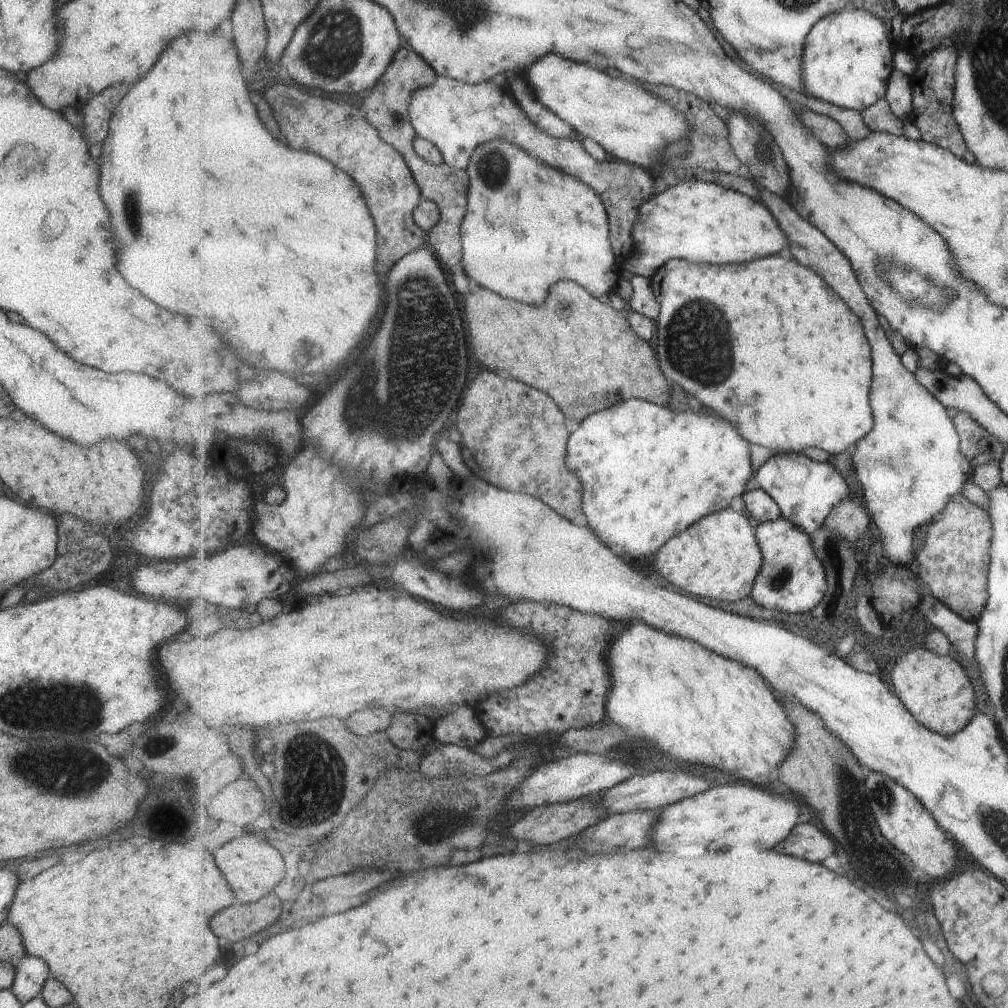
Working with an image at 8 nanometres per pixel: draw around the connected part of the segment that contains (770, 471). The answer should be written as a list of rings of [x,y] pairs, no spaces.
[[[776,453],[756,471],[753,485],[765,490],[778,502],[783,517],[807,534],[813,534],[827,520],[833,507],[849,497],[851,490],[843,477],[828,460],[817,462],[803,453]]]

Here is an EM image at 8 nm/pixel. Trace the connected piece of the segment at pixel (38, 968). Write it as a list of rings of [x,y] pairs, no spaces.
[[[23,955],[13,965],[14,979],[10,986],[13,996],[21,1003],[40,996],[40,990],[47,977],[50,976],[43,959],[31,955]]]

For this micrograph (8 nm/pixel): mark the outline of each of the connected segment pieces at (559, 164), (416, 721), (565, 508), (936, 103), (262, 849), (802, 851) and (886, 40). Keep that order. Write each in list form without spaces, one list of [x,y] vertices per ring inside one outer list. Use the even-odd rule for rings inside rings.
[[[437,76],[434,85],[414,92],[410,119],[417,136],[435,144],[445,164],[456,169],[467,170],[473,151],[483,143],[505,139],[525,149],[535,160],[543,160],[543,164],[551,164],[553,168],[583,180],[603,198],[611,222],[611,242],[615,244],[619,268],[623,268],[626,260],[637,252],[633,234],[640,219],[639,206],[656,194],[649,172],[627,161],[606,162],[591,158],[580,137],[550,137],[522,111],[517,101],[503,92],[504,86],[495,86],[491,82],[472,85],[451,77]]]
[[[395,712],[386,733],[400,749],[427,754],[440,747],[434,736],[435,724],[427,716],[411,712]]]
[[[495,372],[479,374],[473,384],[469,386],[463,406],[459,410],[459,422],[457,422],[463,444],[465,444],[466,465],[477,474],[479,478],[503,488],[503,490],[517,490],[542,500],[561,516],[567,517],[575,524],[589,527],[589,521],[581,508],[583,502],[583,486],[579,478],[569,470],[565,464],[567,456],[567,442],[569,442],[569,430],[563,412],[559,406],[541,390],[527,386],[515,378],[503,378]]]
[[[944,39],[942,45],[918,62],[916,73],[912,79],[914,107],[909,118],[921,134],[921,139],[964,159],[968,151],[965,137],[954,115],[954,90],[956,85],[956,64],[959,44],[953,39]]]
[[[249,834],[236,838],[213,854],[227,882],[234,889],[239,903],[254,903],[261,900],[273,893],[285,878],[285,858],[261,836],[259,840]]]
[[[800,823],[783,842],[783,852],[811,862],[823,862],[835,854],[835,842],[817,824]]]
[[[851,4],[843,11],[821,19],[807,37],[806,52],[802,58],[806,92],[835,106],[863,112],[878,100],[886,98],[890,76],[895,70],[893,46],[883,21],[873,13],[867,12],[867,9],[857,9]]]

